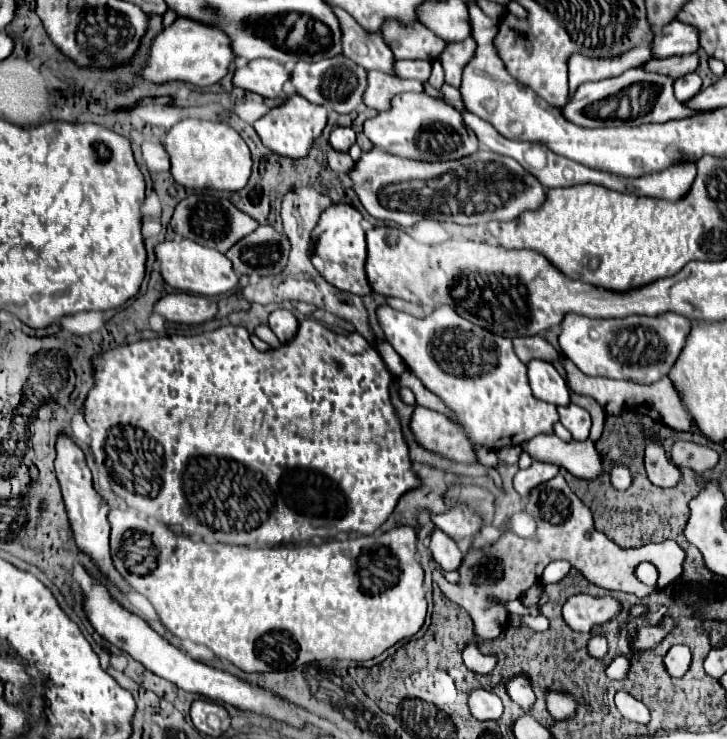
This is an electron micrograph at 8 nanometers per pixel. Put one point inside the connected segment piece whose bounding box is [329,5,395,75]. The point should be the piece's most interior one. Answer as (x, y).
(366, 48)

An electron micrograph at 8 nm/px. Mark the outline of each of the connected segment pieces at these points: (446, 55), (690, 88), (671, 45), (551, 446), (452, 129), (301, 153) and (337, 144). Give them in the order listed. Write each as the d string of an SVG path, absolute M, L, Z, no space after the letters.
M467 37L461 43L447 43L445 51L441 53L441 63L445 69L445 81L453 87L459 87L459 75L463 69L463 63L471 59L471 53L475 49L475 41Z
M691 73L691 75L685 75L681 79L675 81L675 97L679 101L689 101L691 97L695 97L701 89L701 77L697 73Z
M673 19L663 25L661 31L655 33L653 53L655 57L671 57L671 55L687 55L699 51L699 29L687 23Z
M553 433L535 435L523 443L523 451L527 451L535 461L551 463L569 471L577 479L593 481L603 473L601 451L591 439L563 441Z
M425 93L395 95L387 111L381 111L365 121L363 133L377 149L383 149L397 157L427 163L437 163L441 159L461 159L463 155L471 155L479 149L477 137L467 129L459 111L445 101L433 99Z
M289 95L279 107L273 107L267 115L263 115L259 121L253 123L259 139L263 141L265 147L271 151L291 157L291 159L301 159L309 153L313 141L321 135L323 127L327 125L327 109L323 105L313 105L301 95Z
M335 127L329 137L329 145L335 147L335 151L349 151L349 147L355 143L355 131L351 127Z

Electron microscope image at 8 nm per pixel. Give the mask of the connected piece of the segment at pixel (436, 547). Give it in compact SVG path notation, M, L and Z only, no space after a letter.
M439 529L433 531L429 549L431 549L433 559L443 567L443 571L457 571L461 567L463 555L461 555L457 543L443 531L439 531Z

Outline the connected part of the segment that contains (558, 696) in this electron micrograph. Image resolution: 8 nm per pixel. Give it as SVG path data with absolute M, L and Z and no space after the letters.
M553 691L551 695L547 695L547 705L549 705L549 713L555 717L555 719L567 719L575 713L575 699L571 699L571 695L563 695L563 693L557 693Z

